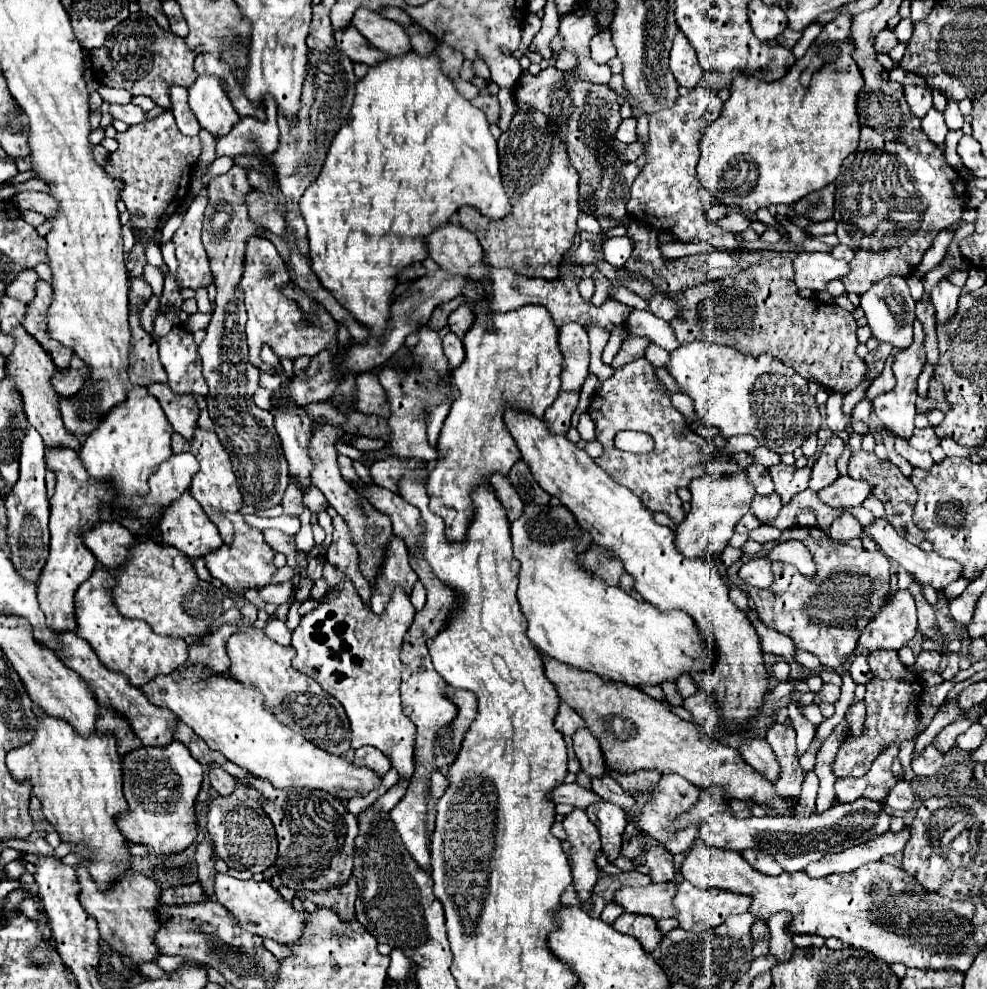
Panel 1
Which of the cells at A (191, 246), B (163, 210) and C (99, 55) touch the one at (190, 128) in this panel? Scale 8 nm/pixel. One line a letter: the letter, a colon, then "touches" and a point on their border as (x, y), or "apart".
A: apart
B: touches (179, 128)
C: touches (170, 93)

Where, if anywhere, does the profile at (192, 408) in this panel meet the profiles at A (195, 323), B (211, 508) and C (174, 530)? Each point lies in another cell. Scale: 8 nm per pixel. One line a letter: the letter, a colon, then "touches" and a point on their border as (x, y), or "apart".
A: apart
B: touches (186, 439)
C: apart

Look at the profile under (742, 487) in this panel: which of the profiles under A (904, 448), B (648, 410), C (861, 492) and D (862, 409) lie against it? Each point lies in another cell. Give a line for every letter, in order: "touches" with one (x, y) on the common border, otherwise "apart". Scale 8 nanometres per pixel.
A: apart
B: touches (700, 475)
C: apart
D: apart

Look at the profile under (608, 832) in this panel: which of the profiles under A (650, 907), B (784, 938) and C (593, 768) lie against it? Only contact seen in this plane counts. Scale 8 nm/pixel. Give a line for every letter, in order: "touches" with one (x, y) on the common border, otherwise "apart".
A: apart
B: apart
C: apart

